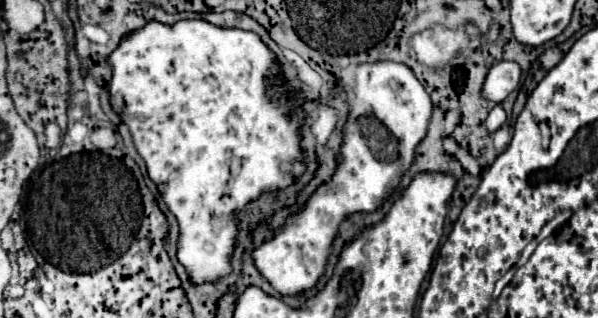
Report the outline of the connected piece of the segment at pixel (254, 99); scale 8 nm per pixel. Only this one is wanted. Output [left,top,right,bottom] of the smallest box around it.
[110,20,304,284]

